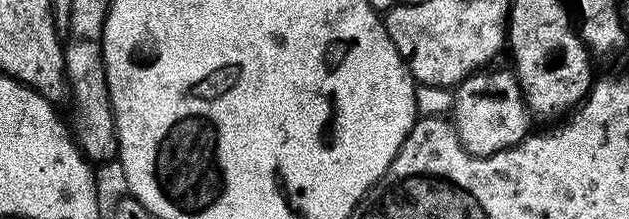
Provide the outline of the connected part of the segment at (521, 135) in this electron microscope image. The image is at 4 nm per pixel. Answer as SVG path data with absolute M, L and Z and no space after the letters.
M495 69L476 71L454 88L455 132L461 145L470 155L501 153L505 149L517 146L529 134L527 103L523 99L523 91L519 88L519 80L516 79L514 70L491 70Z

